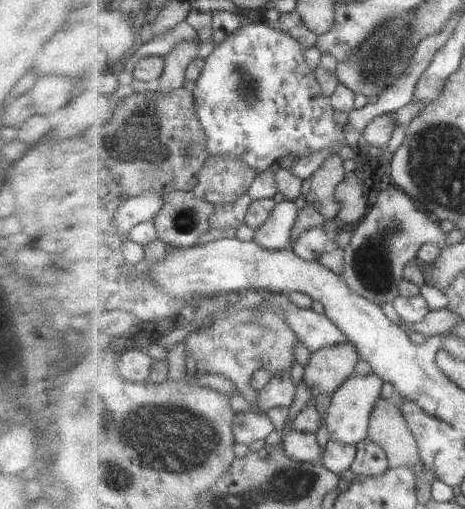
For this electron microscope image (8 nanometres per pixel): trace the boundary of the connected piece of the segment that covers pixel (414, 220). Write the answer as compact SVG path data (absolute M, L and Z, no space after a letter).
M387 188L381 192L377 204L369 210L359 228L351 229L351 241L344 248L344 262L341 279L353 293L369 302L387 304L399 297L398 287L404 280L403 268L407 262L418 258L419 250L425 244L447 248L445 234L440 222L432 216L417 210L414 199L403 189Z

